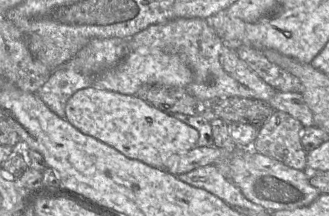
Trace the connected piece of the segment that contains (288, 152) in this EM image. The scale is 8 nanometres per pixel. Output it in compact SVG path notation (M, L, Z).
M274 110L268 120L258 128L251 149L291 168L305 171L308 153L301 144L304 128L290 114Z

